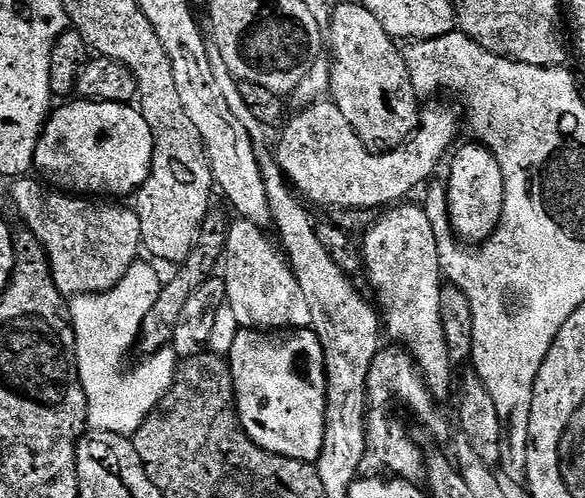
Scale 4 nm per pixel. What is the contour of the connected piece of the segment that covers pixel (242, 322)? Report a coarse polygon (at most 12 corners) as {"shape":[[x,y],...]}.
{"shape":[[248,219],[228,228],[229,307],[246,330],[308,328],[288,260]]}

